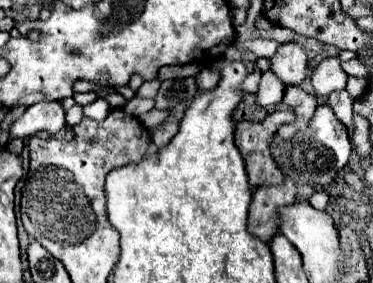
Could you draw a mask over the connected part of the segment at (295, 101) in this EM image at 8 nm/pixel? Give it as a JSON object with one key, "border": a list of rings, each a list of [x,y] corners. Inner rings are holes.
{"border":[[[288,85],[286,93],[284,93],[284,103],[290,105],[292,113],[296,115],[296,119],[294,119],[294,123],[290,127],[280,127],[278,129],[278,135],[284,141],[288,141],[288,139],[294,137],[296,131],[302,131],[304,127],[308,127],[308,121],[314,115],[314,109],[316,109],[316,97],[306,93],[298,85]]]}

